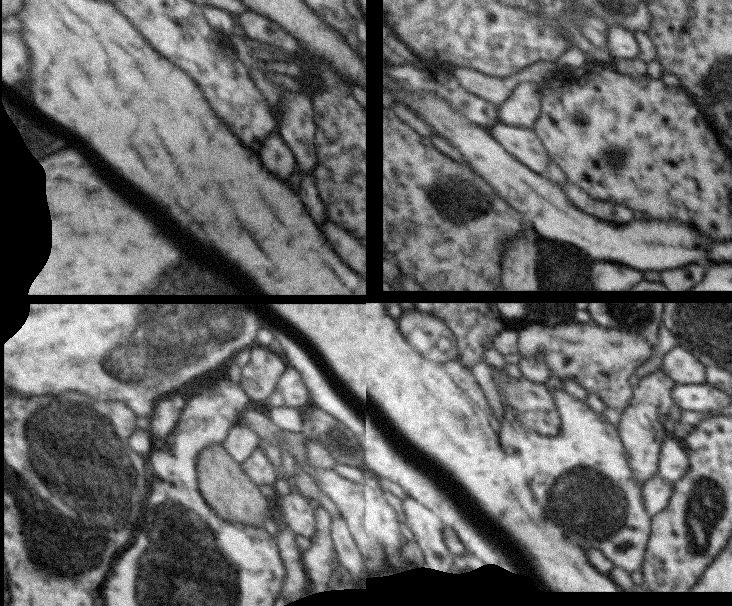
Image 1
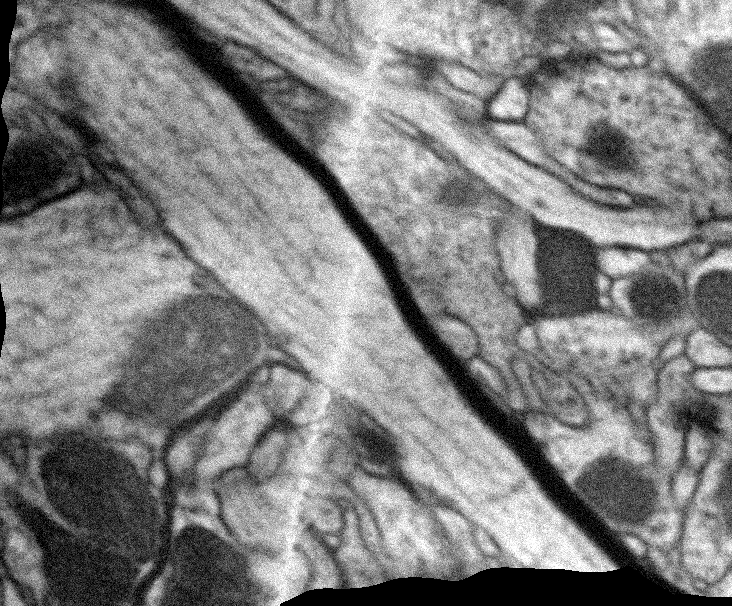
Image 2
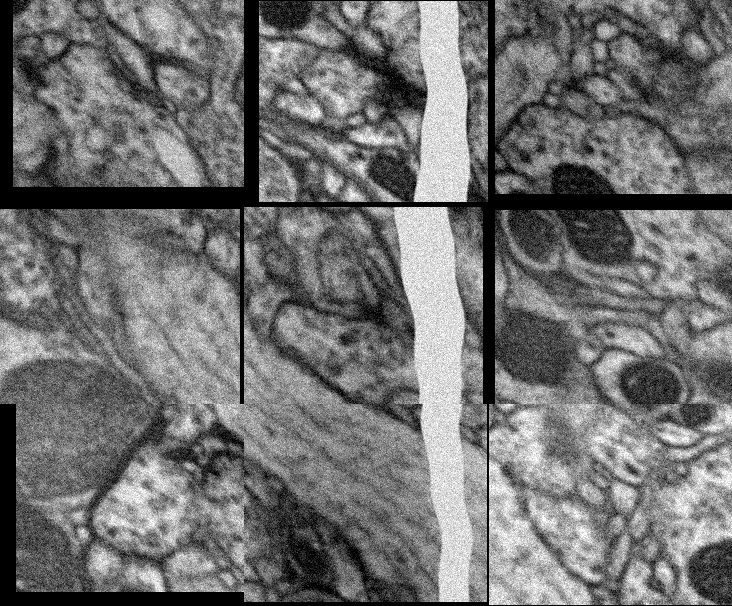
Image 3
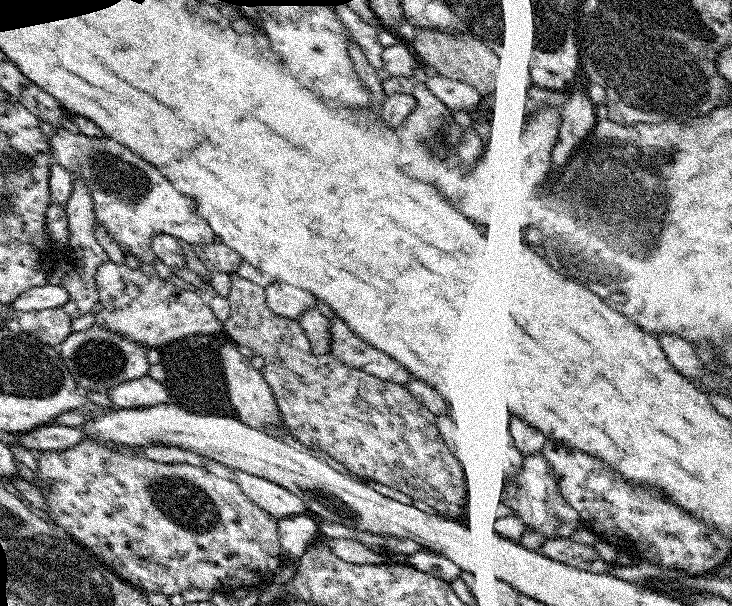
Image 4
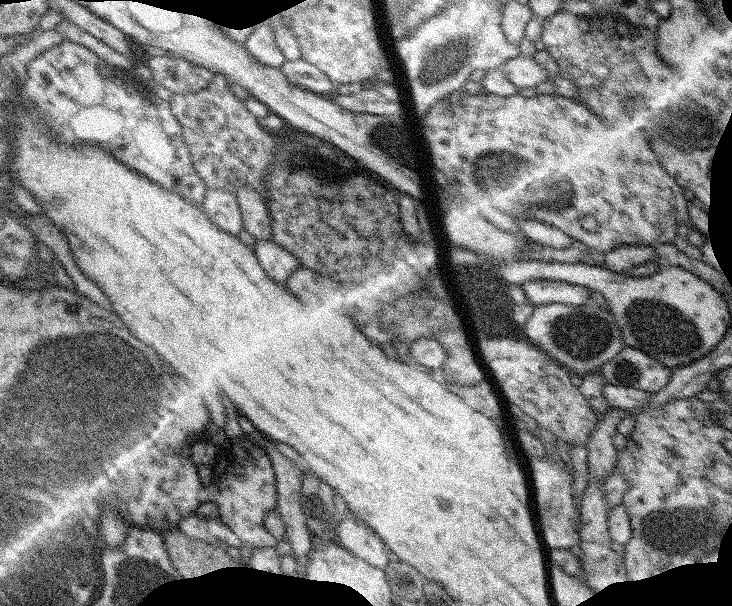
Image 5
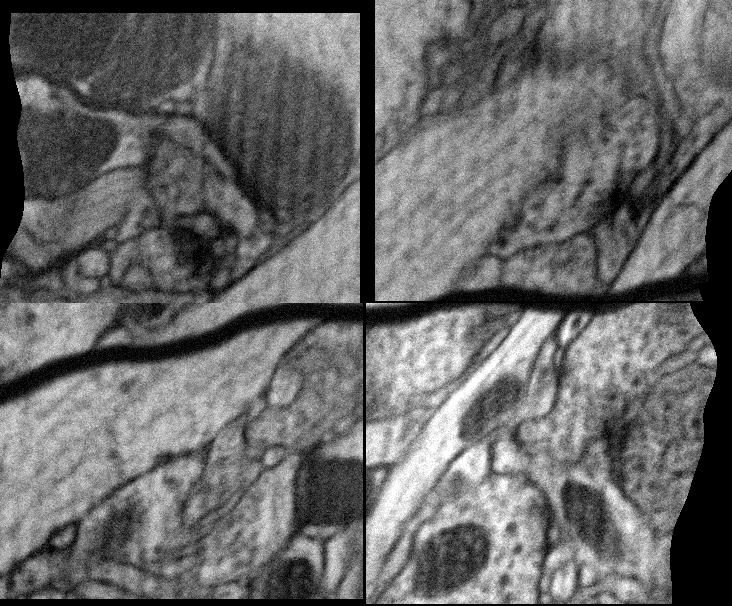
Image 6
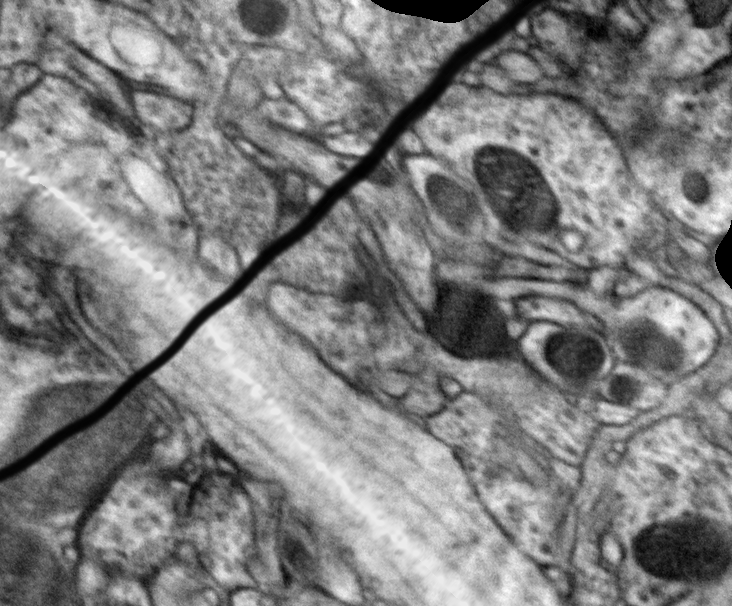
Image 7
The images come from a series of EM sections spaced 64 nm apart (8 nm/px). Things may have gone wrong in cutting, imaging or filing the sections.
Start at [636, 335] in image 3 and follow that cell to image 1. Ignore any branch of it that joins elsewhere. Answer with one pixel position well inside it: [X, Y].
[610, 279]

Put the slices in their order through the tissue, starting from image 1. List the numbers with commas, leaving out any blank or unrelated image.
1, 2, 4, 6, 5, 7, 3

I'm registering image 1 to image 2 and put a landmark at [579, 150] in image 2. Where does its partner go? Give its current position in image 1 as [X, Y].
[587, 160]

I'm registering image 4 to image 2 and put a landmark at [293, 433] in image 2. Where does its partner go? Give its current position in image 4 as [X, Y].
[455, 159]

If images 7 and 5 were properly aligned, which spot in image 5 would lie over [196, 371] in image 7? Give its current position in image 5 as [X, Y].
[206, 348]

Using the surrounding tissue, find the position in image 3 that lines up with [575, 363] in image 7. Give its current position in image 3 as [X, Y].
[650, 392]

